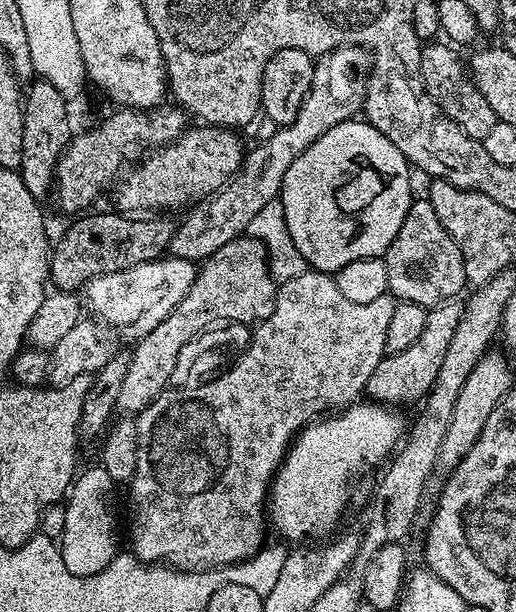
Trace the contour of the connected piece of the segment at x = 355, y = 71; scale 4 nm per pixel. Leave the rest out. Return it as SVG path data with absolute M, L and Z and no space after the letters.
M337 47L326 55L317 56L312 73L312 85L308 97L304 97L304 105L300 105L300 113L296 121L271 130L271 135L259 147L245 152L241 167L226 186L207 195L205 199L193 204L185 212L186 215L177 224L174 236L168 248L170 255L181 259L205 261L209 255L216 253L228 245L236 237L247 234L248 224L268 201L279 198L282 193L284 173L288 173L288 165L312 145L328 129L340 125L344 121L355 118L363 110L366 103L366 80L370 74L372 59L363 48Z

